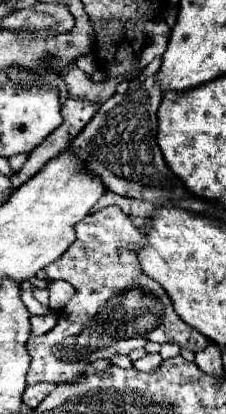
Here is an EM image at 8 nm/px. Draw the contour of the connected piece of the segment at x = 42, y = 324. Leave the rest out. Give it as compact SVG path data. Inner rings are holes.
M49 312L49 314L45 314L45 316L33 316L33 318L31 318L31 334L33 334L33 336L41 336L41 334L49 332L55 324L57 324L55 312Z

